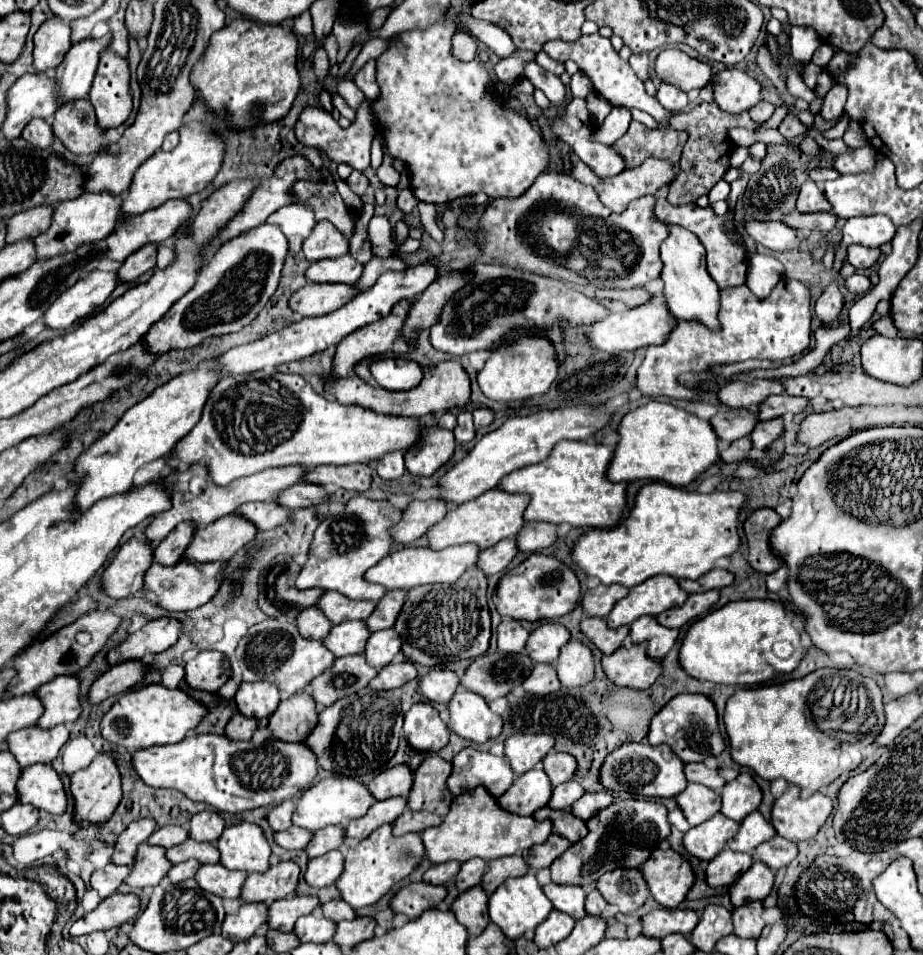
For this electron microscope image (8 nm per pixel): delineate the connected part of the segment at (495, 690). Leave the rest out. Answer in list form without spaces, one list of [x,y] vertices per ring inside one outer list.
[[[493,653],[477,657],[461,677],[461,687],[481,695],[485,701],[505,697],[515,685],[521,685],[533,669],[525,653]]]

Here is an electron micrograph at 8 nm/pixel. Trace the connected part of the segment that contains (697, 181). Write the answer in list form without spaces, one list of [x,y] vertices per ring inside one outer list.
[[[701,103],[689,113],[677,113],[675,117],[671,117],[669,125],[689,133],[689,139],[683,147],[683,157],[679,161],[677,179],[671,183],[671,189],[667,195],[667,201],[671,205],[695,203],[701,195],[707,195],[711,191],[711,187],[723,177],[723,173],[727,171],[727,165],[729,165],[729,147],[725,147],[727,145],[727,129],[731,129],[731,127],[757,129],[759,127],[751,121],[747,111],[741,115],[731,115],[731,113],[721,111],[717,107],[717,103]]]

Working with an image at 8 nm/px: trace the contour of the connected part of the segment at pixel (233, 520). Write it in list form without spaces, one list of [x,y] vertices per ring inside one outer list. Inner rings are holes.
[[[227,515],[219,521],[195,529],[193,541],[185,549],[183,557],[195,563],[229,561],[237,549],[249,545],[257,535],[255,525],[241,517]]]

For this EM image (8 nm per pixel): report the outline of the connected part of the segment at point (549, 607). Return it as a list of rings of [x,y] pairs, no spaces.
[[[533,553],[521,565],[513,567],[503,575],[497,587],[497,611],[501,617],[511,617],[517,621],[543,621],[559,619],[573,611],[579,603],[581,587],[575,573],[551,555]]]

